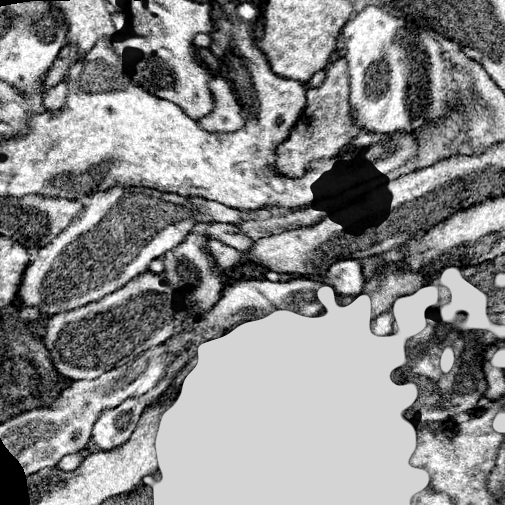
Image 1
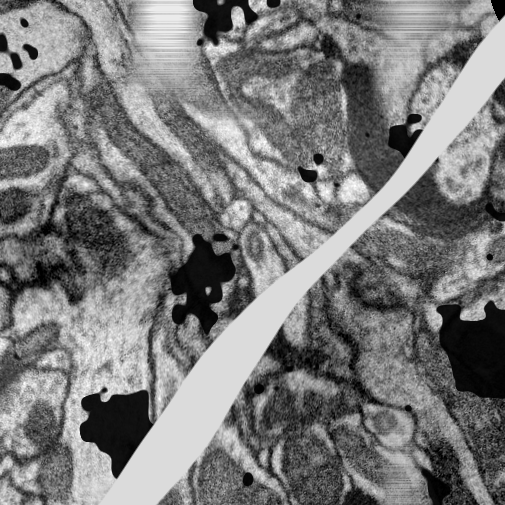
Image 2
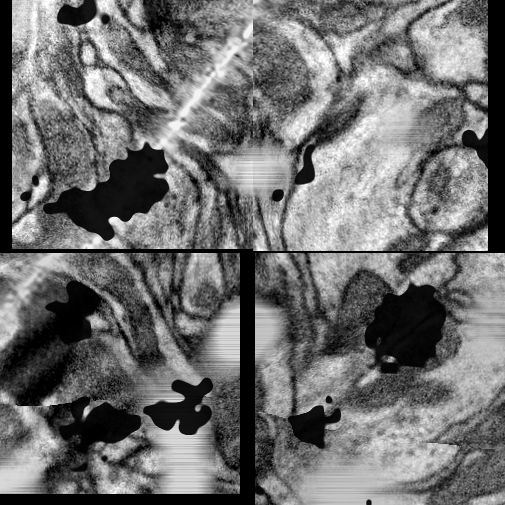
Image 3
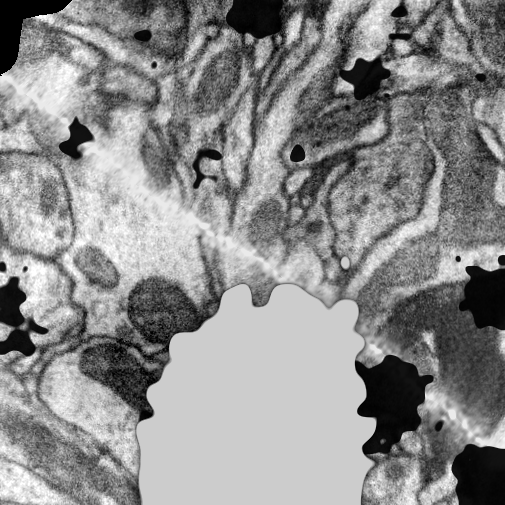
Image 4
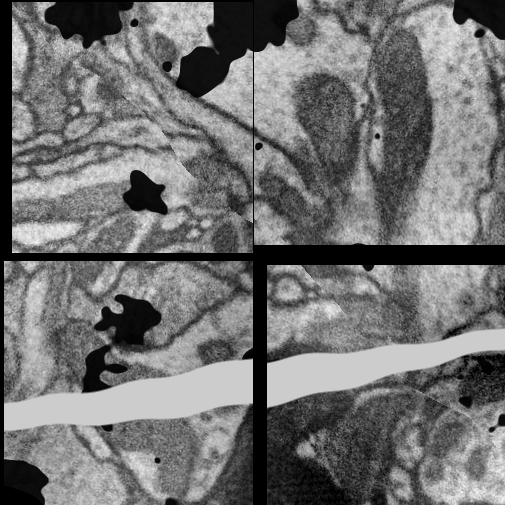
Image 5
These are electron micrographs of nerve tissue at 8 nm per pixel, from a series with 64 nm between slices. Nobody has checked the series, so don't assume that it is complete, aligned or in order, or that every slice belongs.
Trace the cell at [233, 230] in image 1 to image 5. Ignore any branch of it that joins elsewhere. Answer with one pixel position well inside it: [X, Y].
[134, 131]

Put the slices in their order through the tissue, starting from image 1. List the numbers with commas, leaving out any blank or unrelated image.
1, 2, 3, 4, 5

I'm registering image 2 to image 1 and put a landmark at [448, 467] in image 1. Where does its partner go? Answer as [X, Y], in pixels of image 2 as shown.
[392, 81]

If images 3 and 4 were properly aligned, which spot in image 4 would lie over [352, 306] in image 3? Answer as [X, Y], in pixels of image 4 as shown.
[172, 298]

